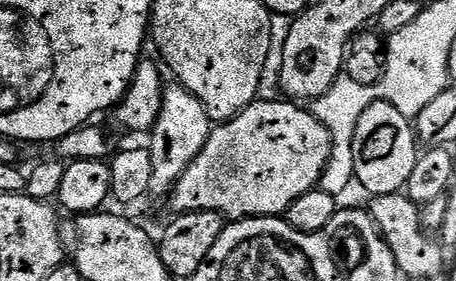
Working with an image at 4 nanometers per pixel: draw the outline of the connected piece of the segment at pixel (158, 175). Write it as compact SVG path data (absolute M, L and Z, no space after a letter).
M178 83L166 84L162 91L162 107L157 122L151 130L153 142L147 145L153 163L151 190L166 195L172 194L179 179L191 167L215 128L210 120L207 107L187 87Z

